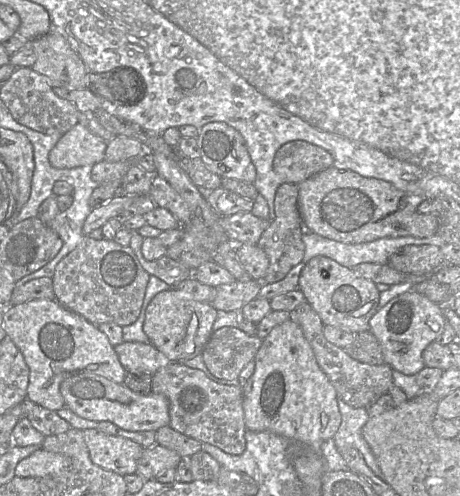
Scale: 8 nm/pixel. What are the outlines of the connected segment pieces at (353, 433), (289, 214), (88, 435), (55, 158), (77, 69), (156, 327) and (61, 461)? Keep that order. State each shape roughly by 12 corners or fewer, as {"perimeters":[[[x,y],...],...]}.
{"perimeters":[[[339,397],[341,424],[333,440],[338,452],[355,448],[372,472],[382,477],[362,435],[368,410]],[[281,184],[275,219],[258,241],[270,261],[263,283],[304,257],[297,184]],[[84,430],[94,464],[122,476],[136,473],[140,444]],[[77,123],[48,159],[58,169],[104,160],[105,140]],[[59,33],[32,42],[31,67],[53,87],[88,88],[88,71]],[[176,287],[146,309],[144,332],[171,362],[208,343],[218,310]],[[40,449],[17,464],[15,476],[44,477],[65,472],[71,458]]]}

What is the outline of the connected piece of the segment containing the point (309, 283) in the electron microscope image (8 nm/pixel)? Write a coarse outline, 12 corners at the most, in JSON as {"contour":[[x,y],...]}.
{"contour":[[326,256],[299,290],[324,325],[360,333],[378,310],[374,282]]}

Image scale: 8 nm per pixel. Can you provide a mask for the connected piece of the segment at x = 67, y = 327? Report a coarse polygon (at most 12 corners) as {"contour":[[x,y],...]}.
{"contour":[[56,299],[6,306],[29,367],[27,399],[65,407],[74,373],[127,371],[98,325]]}

